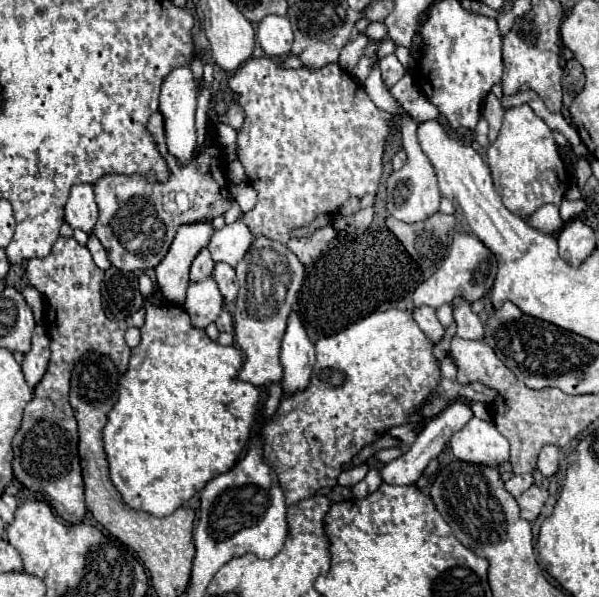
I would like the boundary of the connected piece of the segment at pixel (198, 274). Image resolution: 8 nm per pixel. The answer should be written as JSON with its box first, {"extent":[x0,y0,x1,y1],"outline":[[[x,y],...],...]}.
{"extent":[191,249,213,281],"outline":[[[201,249],[201,253],[195,257],[193,265],[191,265],[191,281],[203,281],[213,273],[213,259],[209,255],[207,249]]]}

